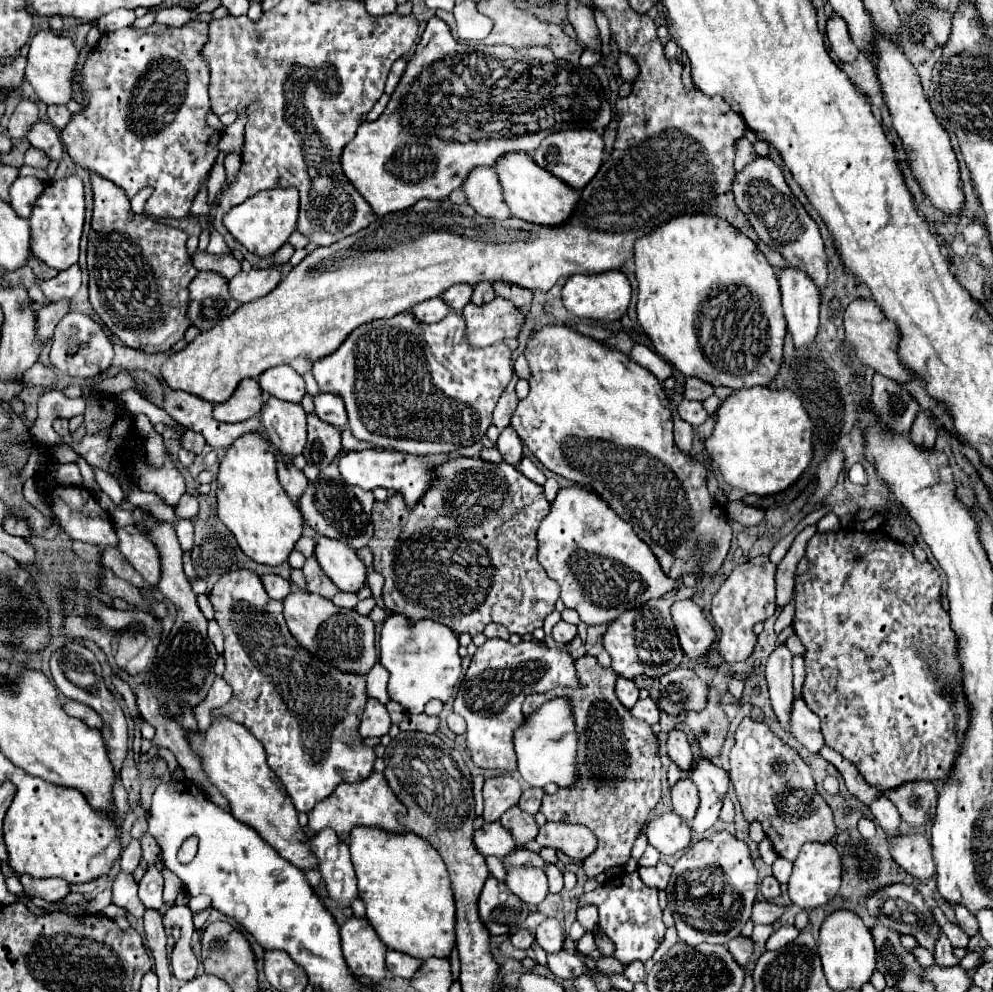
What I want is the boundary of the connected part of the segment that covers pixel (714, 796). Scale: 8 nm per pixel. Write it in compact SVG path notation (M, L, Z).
M698 759L696 765L692 767L690 779L696 783L698 787L698 795L700 795L700 805L698 805L698 813L696 817L690 821L690 827L698 833L708 831L722 809L722 801L728 795L730 789L730 779L728 773L722 767L712 765L712 761L704 761Z

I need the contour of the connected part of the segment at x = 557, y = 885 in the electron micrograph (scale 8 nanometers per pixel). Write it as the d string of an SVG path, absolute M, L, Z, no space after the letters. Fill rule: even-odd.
M548 865L546 875L548 875L548 887L550 887L550 893L560 893L562 887L564 887L564 881L562 881L562 873L558 871L558 867L556 867L556 865Z

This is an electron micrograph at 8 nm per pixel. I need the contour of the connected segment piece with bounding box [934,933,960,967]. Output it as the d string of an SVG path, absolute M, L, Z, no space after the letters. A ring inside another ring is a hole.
M942 933L942 939L936 941L934 957L936 957L936 963L942 965L942 967L954 967L954 965L960 963L960 959L952 953L952 945L950 945L950 941L948 941L948 937L944 933Z

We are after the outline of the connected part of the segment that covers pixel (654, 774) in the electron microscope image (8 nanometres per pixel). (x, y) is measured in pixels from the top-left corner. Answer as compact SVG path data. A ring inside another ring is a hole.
M584 655L574 661L580 689L570 689L576 729L580 735L578 769L580 781L572 789L560 789L542 799L540 811L548 821L586 825L598 839L596 851L582 861L588 877L624 865L650 811L660 799L660 747L646 721L630 715L614 693L616 673L598 665L596 657Z

